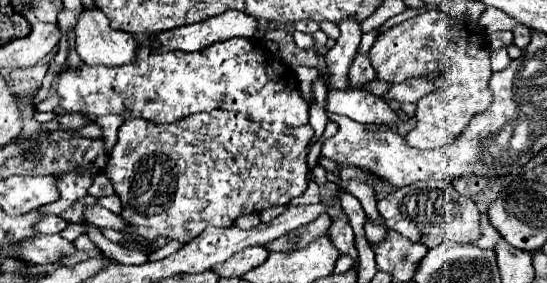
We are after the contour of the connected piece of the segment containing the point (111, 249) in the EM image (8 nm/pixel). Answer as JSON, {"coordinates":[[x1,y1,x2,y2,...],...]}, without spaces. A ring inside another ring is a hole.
{"coordinates":[[84,222,83,225,88,227,88,235,90,240,104,253,116,263,123,265,140,265,148,261,148,256,139,250,129,250,122,245,115,244,102,235,100,229,94,225]]}

